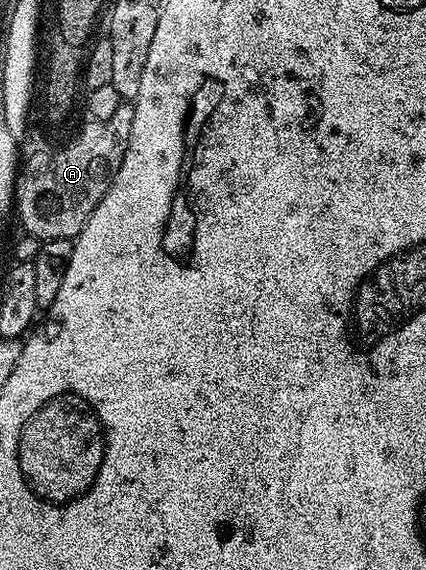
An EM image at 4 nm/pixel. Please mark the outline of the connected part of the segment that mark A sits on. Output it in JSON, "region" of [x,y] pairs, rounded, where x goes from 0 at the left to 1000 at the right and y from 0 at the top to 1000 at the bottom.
{"region":[[[284,177],[272,205],[244,221],[214,221],[185,247],[150,268],[124,275],[77,277],[47,319],[47,375],[56,379],[80,416],[115,425],[164,418],[176,421],[211,386],[221,365],[249,344],[305,253],[305,232],[315,218],[315,184]]]}

